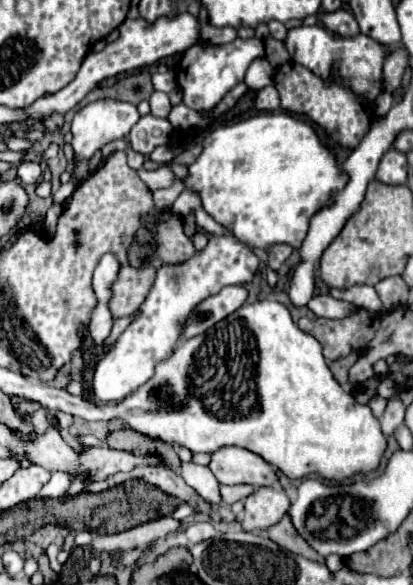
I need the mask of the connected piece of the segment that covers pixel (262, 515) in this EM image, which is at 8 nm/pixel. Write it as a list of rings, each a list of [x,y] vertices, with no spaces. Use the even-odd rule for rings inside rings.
[[[260,487],[252,495],[248,495],[244,505],[246,505],[246,511],[244,511],[242,529],[254,531],[254,529],[276,525],[288,511],[290,499],[282,489]]]

